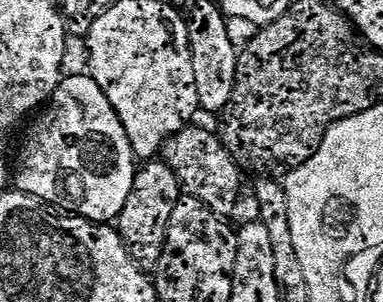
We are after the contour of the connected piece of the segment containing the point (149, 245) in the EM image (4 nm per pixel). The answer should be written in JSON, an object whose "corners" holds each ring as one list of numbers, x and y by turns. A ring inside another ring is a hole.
{"corners":[[161,159,148,160,137,170,131,195,127,195,127,203,123,203,123,211,117,216,116,232,124,239,126,246,138,245,141,249,156,250,165,244,171,215,182,197,181,185,170,166]]}

